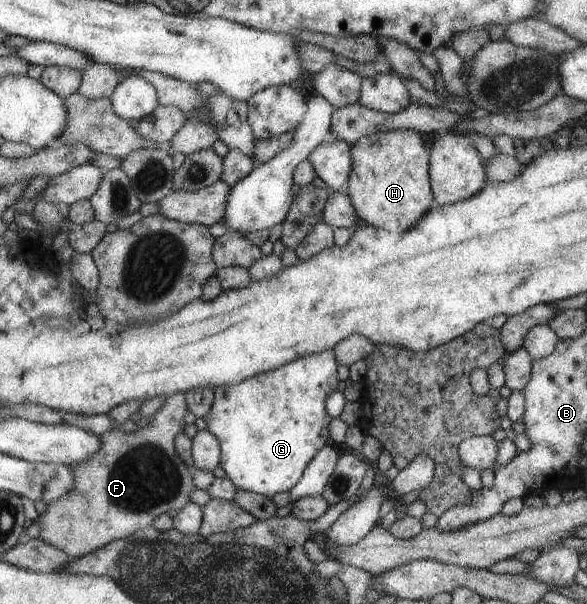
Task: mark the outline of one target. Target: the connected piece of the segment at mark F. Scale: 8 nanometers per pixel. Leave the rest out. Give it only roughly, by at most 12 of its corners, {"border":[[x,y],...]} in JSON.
{"border":[[186,393],[114,428],[40,536],[76,559],[182,510]]}

